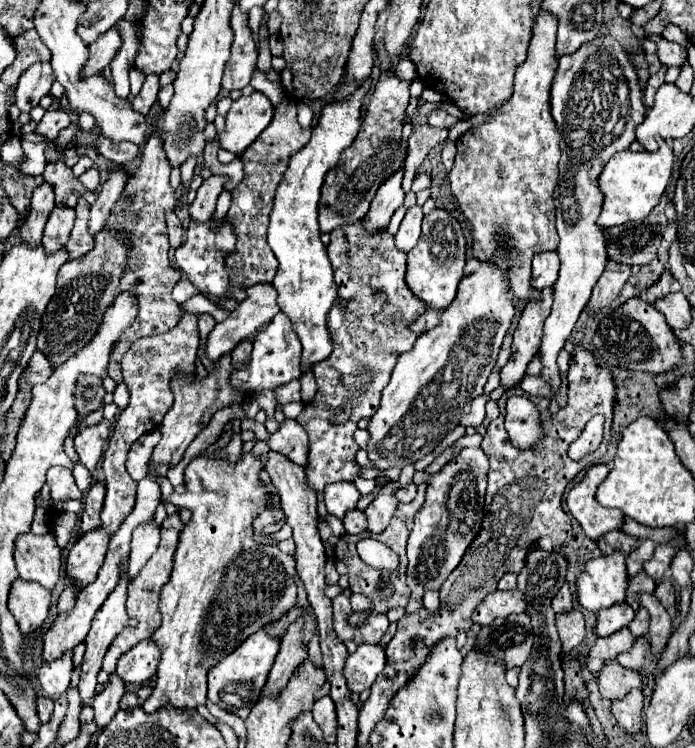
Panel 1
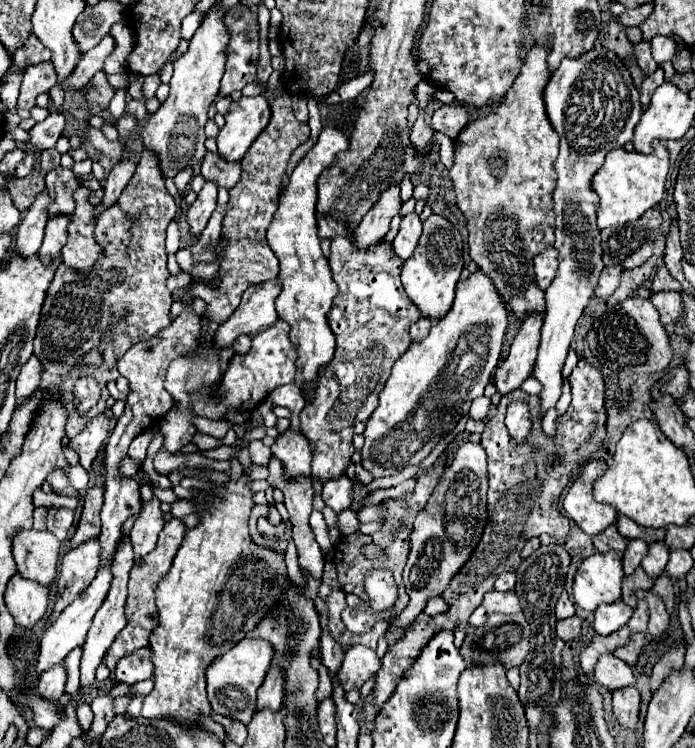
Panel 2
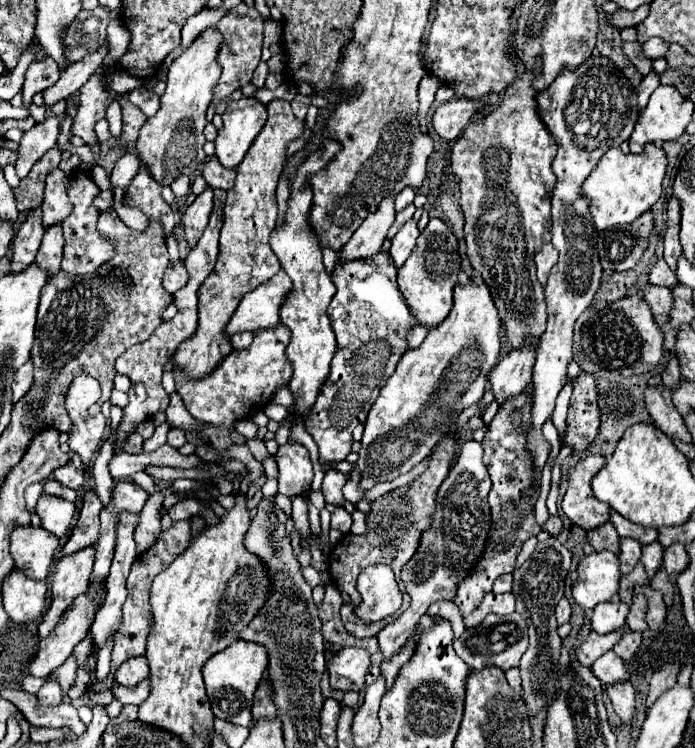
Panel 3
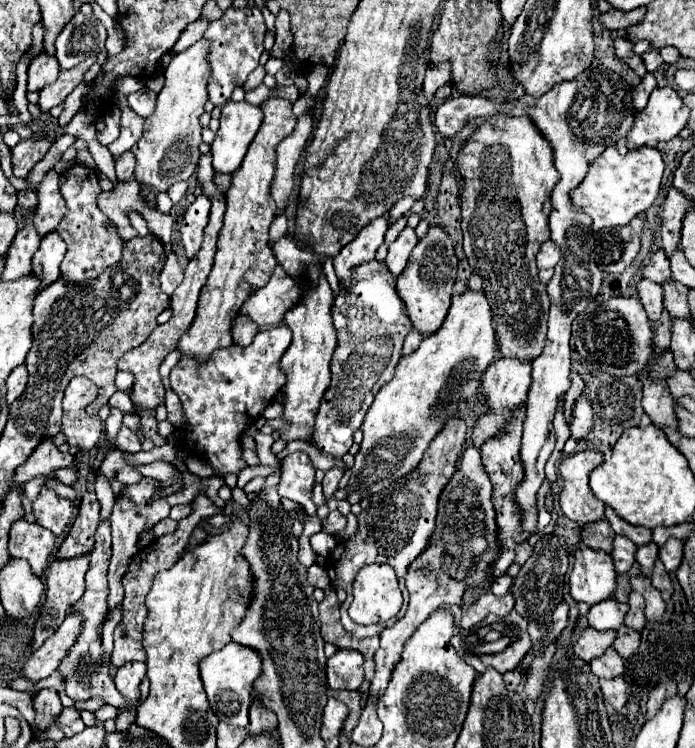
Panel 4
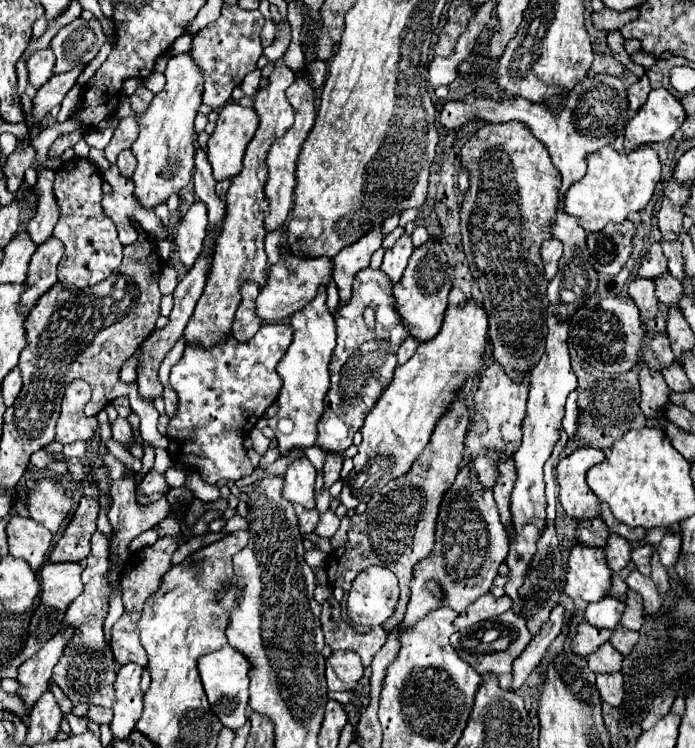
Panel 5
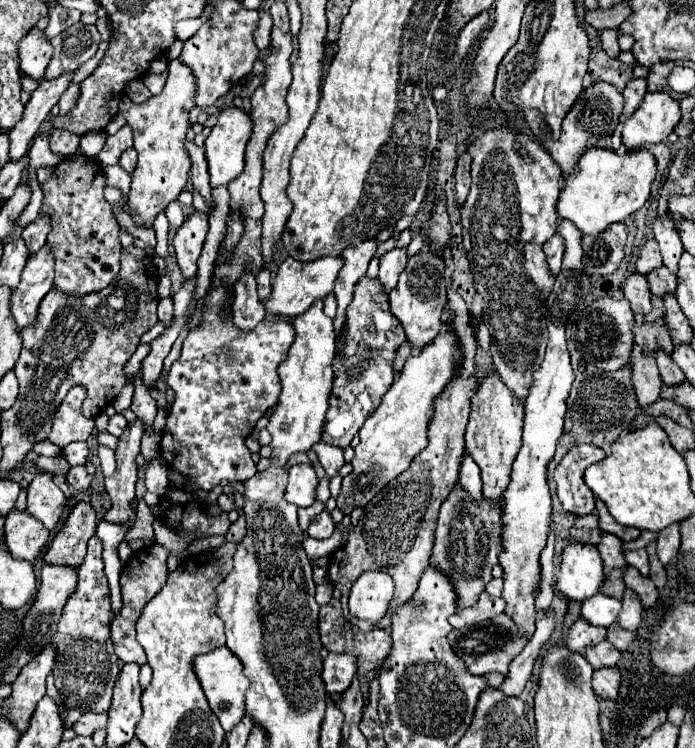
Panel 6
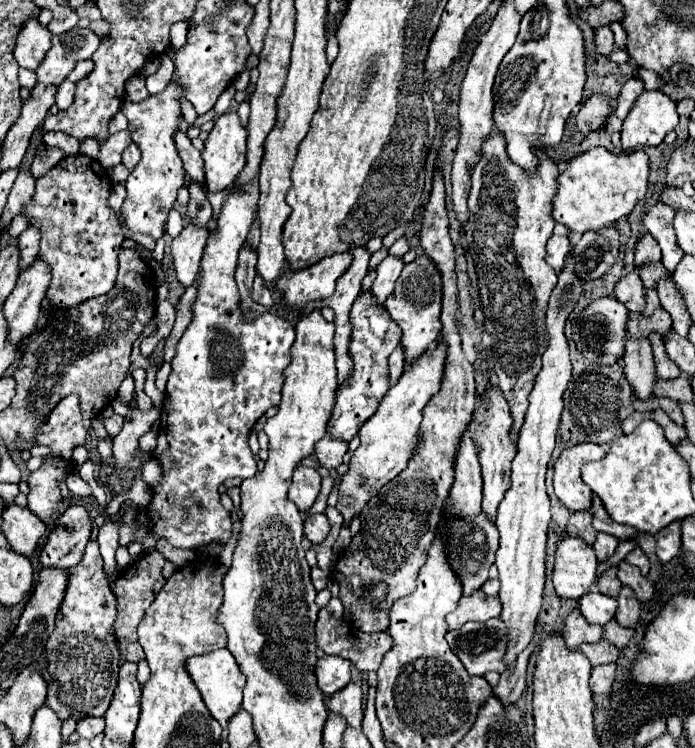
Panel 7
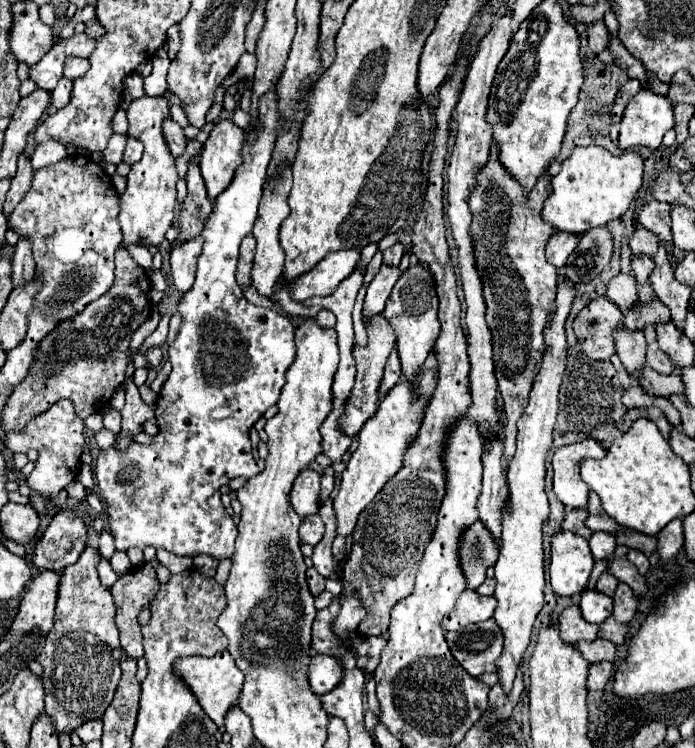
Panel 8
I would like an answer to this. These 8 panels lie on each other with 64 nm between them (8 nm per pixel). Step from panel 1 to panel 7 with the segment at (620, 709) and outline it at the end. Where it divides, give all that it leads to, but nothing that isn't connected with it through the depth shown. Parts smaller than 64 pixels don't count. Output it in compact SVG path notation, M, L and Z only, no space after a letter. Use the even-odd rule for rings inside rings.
M604 664L604 666L594 666L592 676L590 676L590 688L594 694L610 694L610 688L614 684L616 676L616 664Z

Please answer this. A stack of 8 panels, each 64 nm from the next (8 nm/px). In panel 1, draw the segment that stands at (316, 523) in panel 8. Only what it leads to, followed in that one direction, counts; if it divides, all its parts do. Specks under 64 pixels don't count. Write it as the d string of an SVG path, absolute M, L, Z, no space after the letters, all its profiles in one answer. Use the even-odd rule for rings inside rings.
M360 510L348 512L348 516L344 516L342 524L344 524L344 530L348 534L360 534L360 532L366 530L366 518L364 518L364 514Z

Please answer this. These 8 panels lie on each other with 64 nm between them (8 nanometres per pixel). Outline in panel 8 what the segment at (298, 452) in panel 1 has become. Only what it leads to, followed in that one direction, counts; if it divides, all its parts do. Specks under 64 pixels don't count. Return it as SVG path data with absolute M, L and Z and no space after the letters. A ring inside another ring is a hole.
M308 468L296 478L294 488L290 492L290 502L296 514L304 518L318 512L318 500L320 500L320 474Z

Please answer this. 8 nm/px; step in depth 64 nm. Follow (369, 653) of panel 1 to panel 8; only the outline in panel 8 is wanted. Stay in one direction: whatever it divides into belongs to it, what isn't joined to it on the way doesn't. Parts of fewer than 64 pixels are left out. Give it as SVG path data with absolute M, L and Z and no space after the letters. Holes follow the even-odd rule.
M318 654L312 658L312 664L308 666L308 684L316 696L322 696L336 688L336 684L342 680L342 668L340 662L332 656Z

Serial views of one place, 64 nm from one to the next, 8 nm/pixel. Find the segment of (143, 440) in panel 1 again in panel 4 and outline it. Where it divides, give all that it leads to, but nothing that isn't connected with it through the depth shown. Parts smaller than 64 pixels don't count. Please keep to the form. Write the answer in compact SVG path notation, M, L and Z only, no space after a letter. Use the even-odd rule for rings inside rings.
M120 426L118 434L116 434L116 444L118 444L122 450L130 452L130 454L140 452L140 440L138 440L138 436L136 436L130 428L126 428L126 426Z

